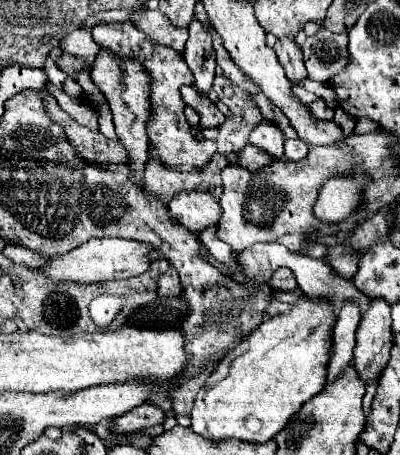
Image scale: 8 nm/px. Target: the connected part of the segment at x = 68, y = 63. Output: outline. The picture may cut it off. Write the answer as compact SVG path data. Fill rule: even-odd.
M63 55L63 57L61 57L61 61L59 61L59 67L75 79L75 73L83 67L83 63L81 63L81 61L77 61L77 59L75 59L75 57L71 57L71 55Z

